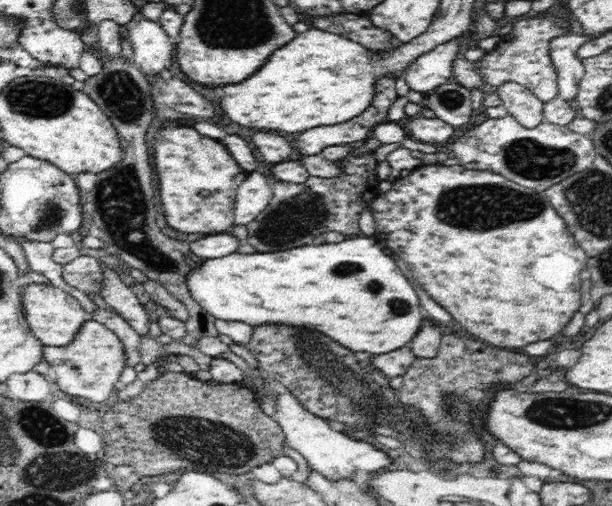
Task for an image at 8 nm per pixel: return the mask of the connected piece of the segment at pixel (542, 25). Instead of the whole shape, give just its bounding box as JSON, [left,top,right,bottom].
[479,16,573,102]

